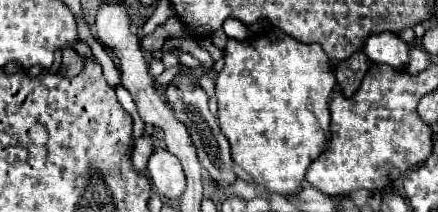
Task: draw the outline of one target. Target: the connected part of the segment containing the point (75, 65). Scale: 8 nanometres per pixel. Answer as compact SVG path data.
M66 46L62 50L62 64L58 72L69 78L78 75L83 69L83 59L84 57L77 55L71 47Z

